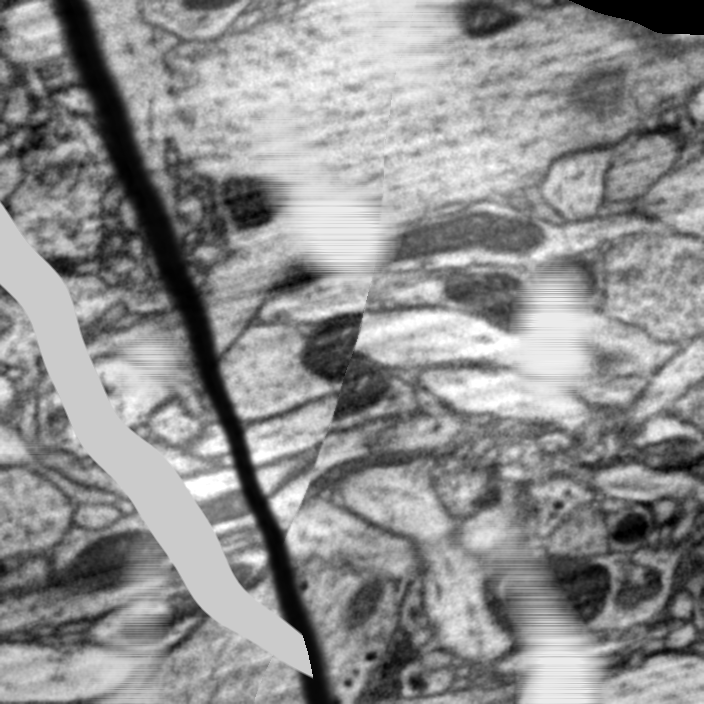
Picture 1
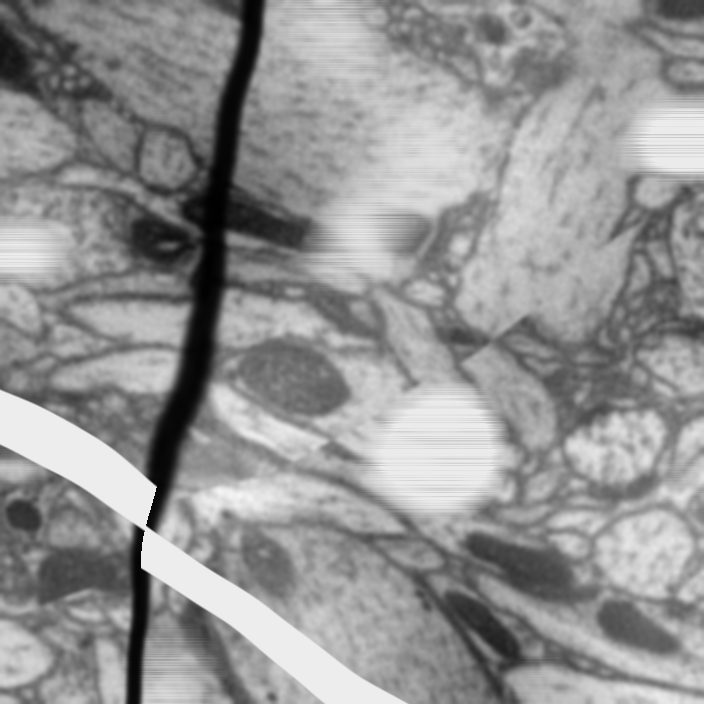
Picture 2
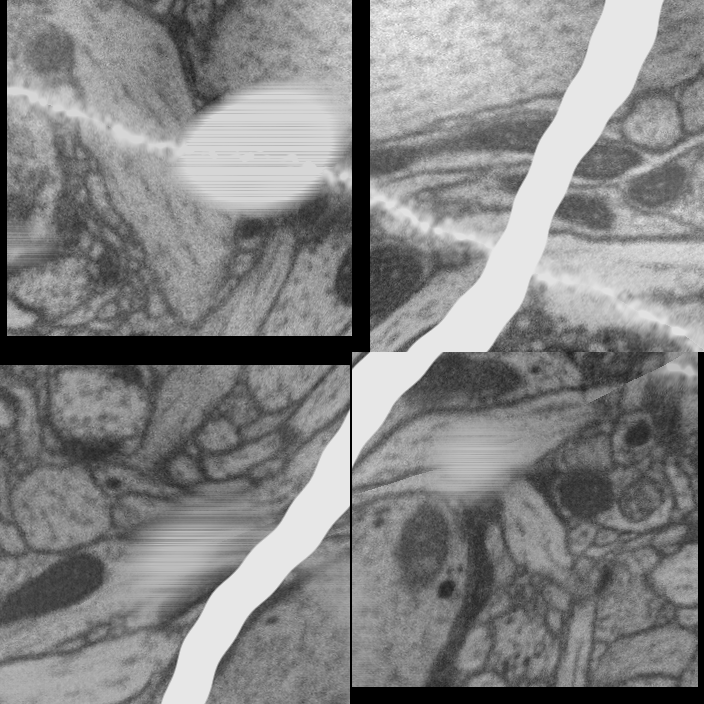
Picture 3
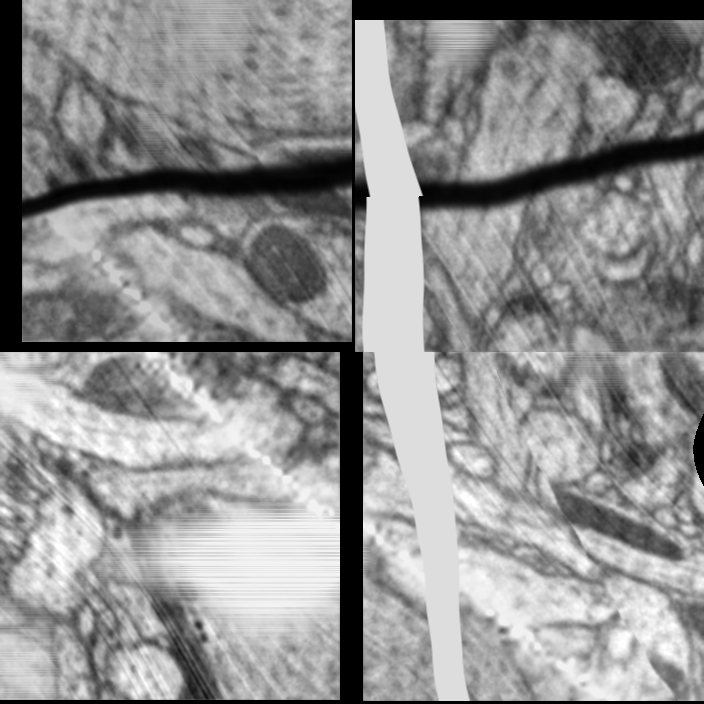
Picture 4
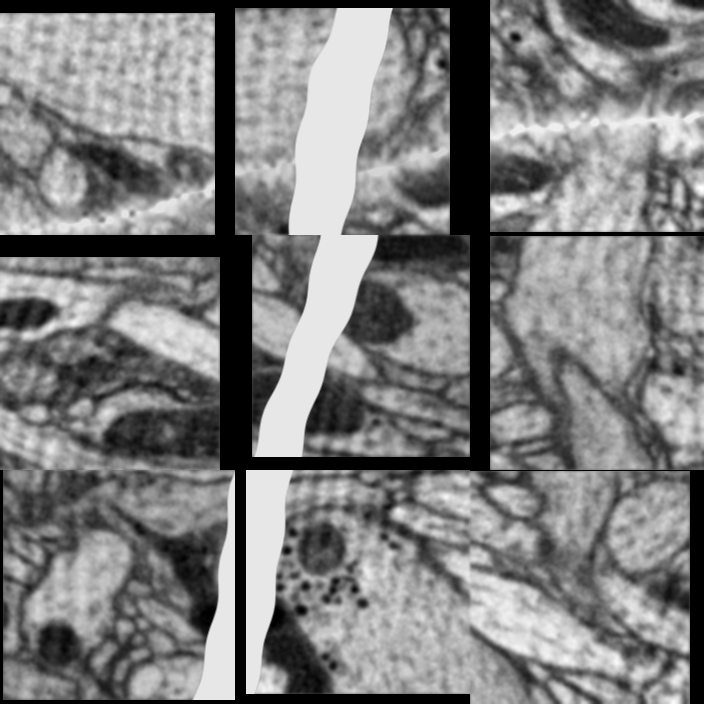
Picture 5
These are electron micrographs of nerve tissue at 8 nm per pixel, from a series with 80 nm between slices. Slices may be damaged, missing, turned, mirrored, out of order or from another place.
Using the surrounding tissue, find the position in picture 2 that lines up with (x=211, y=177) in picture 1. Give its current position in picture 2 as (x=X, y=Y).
(x=452, y=217)

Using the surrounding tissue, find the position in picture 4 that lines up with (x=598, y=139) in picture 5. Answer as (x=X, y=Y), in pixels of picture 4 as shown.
(x=508, y=101)

